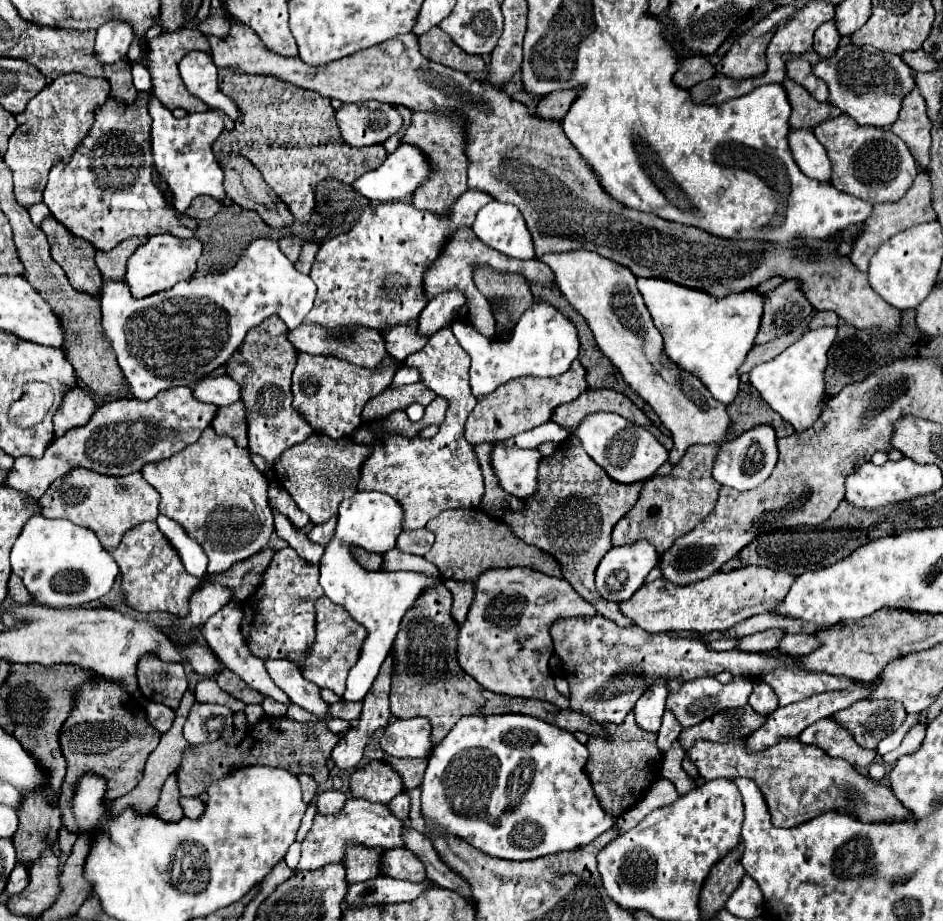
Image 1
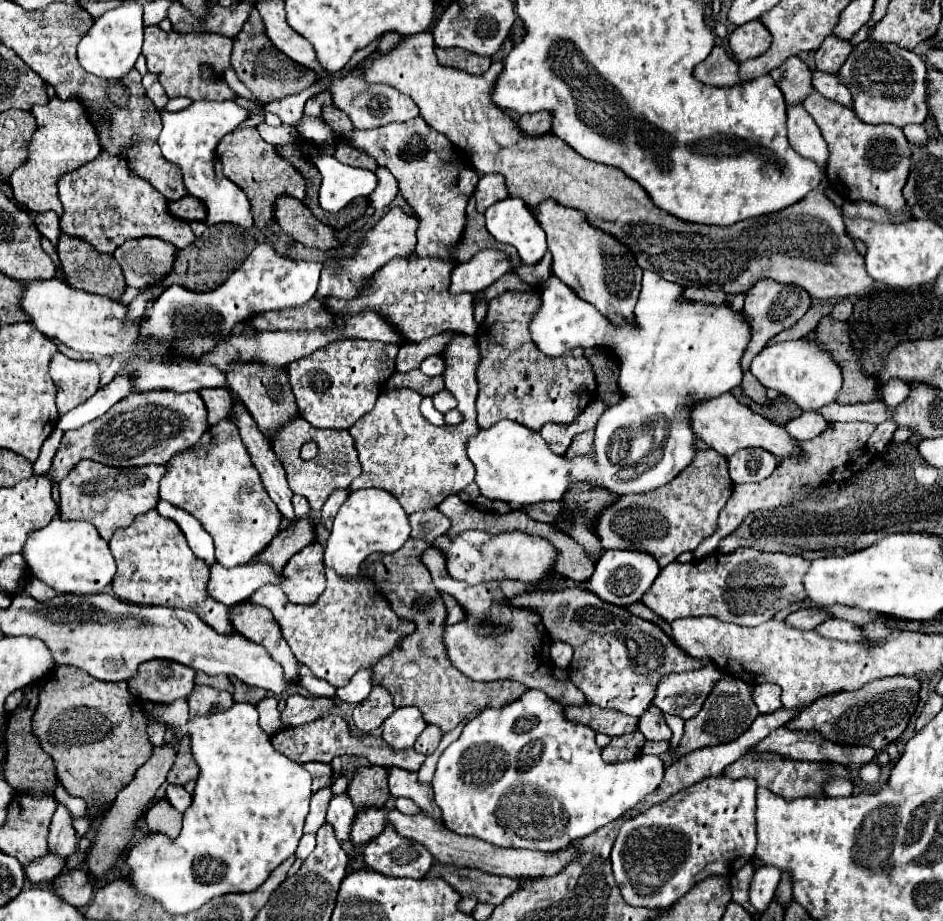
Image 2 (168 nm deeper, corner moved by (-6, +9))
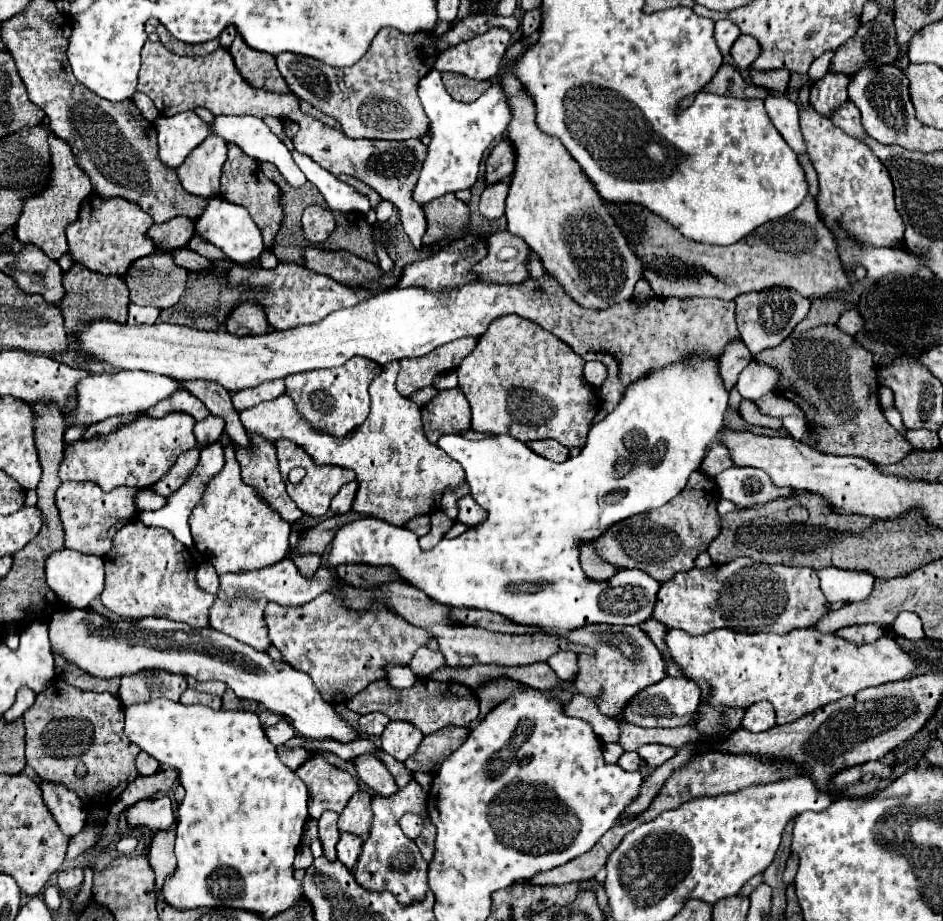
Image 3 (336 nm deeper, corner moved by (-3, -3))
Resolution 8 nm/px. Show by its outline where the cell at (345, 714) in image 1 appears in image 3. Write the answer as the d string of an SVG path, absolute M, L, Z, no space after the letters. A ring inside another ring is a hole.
M279 722L279 724L271 726L271 728L267 728L265 732L267 732L267 738L269 738L275 746L281 746L281 744L285 744L289 738L295 736L295 730L293 730L291 724L287 724L287 722Z

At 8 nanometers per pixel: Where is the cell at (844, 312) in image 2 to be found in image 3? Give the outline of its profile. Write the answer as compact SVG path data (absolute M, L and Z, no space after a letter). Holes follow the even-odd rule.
M847 310L847 312L843 312L843 316L839 318L837 326L839 326L843 332L847 332L849 336L855 336L855 334L861 330L863 320L861 320L861 316L859 316L857 310Z

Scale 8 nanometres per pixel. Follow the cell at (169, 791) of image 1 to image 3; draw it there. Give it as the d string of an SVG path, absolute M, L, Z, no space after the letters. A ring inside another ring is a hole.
M157 830L153 832L151 844L149 844L149 864L155 872L155 890L159 892L163 886L163 880L167 874L175 870L175 830Z

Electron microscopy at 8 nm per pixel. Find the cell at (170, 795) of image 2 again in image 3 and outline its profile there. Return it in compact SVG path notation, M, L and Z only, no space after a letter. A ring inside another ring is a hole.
M169 796L157 800L139 800L127 810L129 826L149 826L151 830L167 830L175 824L175 810Z

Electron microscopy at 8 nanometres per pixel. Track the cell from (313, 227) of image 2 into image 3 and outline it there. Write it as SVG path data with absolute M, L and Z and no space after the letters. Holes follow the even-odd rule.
M305 248L305 266L327 274L333 280L339 280L347 286L363 286L367 280L373 280L381 276L381 268L347 252L347 250L317 250L317 248Z

